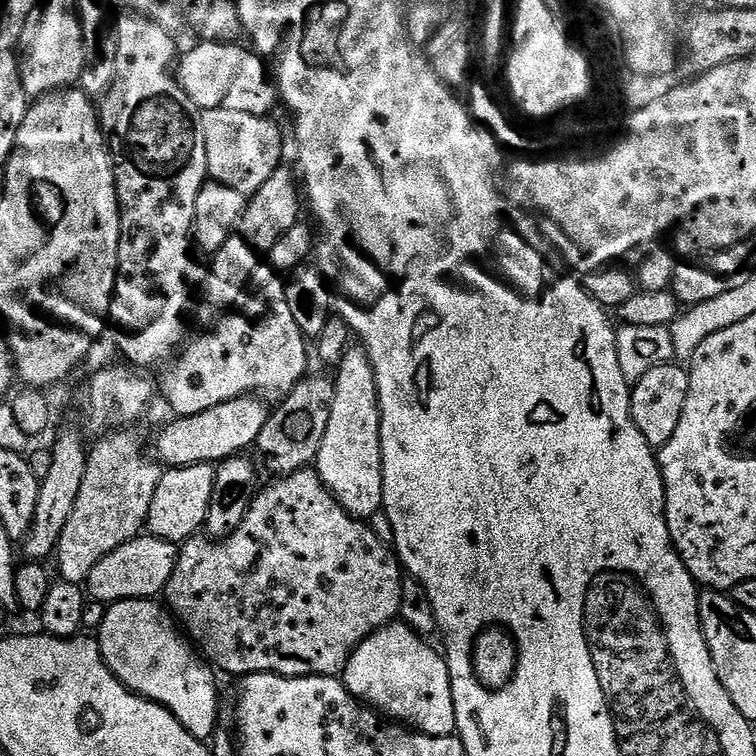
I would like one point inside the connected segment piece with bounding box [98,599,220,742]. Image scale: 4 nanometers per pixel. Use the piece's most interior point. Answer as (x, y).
(139, 641)

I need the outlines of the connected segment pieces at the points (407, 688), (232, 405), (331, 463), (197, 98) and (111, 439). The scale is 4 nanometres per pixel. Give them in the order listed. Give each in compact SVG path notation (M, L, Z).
M387 624L353 650L342 679L351 696L377 713L428 736L451 736L456 732L456 715L448 662L428 643L408 624Z
M259 395L239 396L202 414L172 418L156 436L154 456L168 468L185 468L191 464L219 465L221 460L247 453L262 434L270 415L270 404Z
M363 347L348 348L335 371L334 381L330 422L326 426L326 438L322 438L322 450L318 450L316 455L314 471L351 516L367 521L384 507L384 463L380 445L380 399L376 375Z
M206 40L196 42L196 45L188 53L179 57L174 68L176 81L186 90L190 102L194 102L204 112L210 110L238 110L242 114L254 114L267 117L278 108L278 93L276 85L270 75L267 63L251 47L243 48L240 42L221 42L218 40Z
M112 430L101 435L96 445L91 445L86 462L86 474L82 477L82 490L78 490L78 502L74 502L74 510L70 514L70 522L66 522L66 530L62 530L60 547L54 553L54 561L60 567L60 580L71 584L83 585L87 581L90 570L106 558L118 546L130 542L135 536L145 531L150 502L154 502L154 490L158 490L161 465L151 455L144 453L144 444L132 430Z

